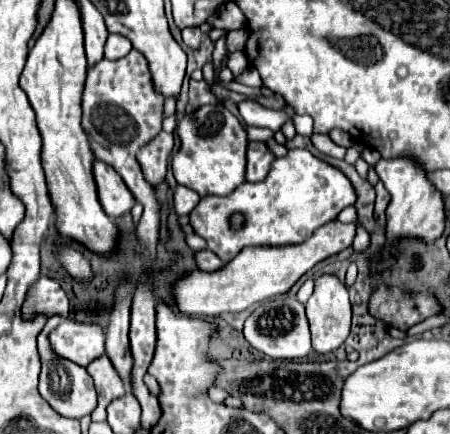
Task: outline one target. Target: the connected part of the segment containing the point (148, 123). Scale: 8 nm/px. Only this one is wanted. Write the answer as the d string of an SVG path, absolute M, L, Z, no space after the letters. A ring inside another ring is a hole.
M131 50L127 56L119 60L101 60L87 70L87 80L85 80L85 90L83 90L83 130L89 136L91 148L97 152L97 158L109 166L115 168L115 172L123 178L127 188L133 192L135 200L143 204L143 213L139 222L137 222L136 233L143 244L143 260L147 264L153 262L155 258L155 242L159 238L159 210L161 204L157 200L157 194L153 186L143 178L141 166L137 162L137 150L147 144L151 138L155 138L161 132L161 114L163 114L163 98L151 88L151 74L147 72L147 62L143 60L143 54Z

